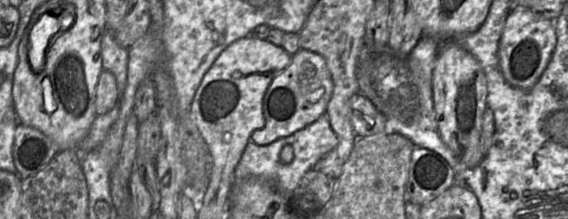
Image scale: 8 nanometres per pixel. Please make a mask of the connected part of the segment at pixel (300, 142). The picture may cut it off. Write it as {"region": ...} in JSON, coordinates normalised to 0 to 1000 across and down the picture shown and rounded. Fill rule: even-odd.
{"region":[[[569,521],[537,584],[472,662],[452,662],[440,644],[414,772],[415,817],[467,826],[511,927],[518,868],[525,854],[533,804],[593,653],[595,626],[583,584],[579,539],[574,521]],[[504,667],[516,676],[516,726],[507,744],[498,744],[495,735],[495,694]]]}

